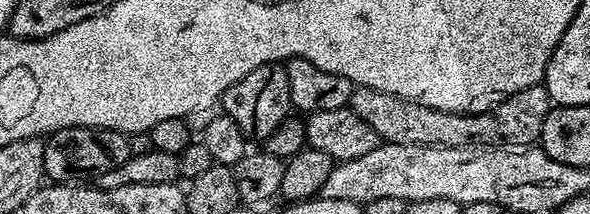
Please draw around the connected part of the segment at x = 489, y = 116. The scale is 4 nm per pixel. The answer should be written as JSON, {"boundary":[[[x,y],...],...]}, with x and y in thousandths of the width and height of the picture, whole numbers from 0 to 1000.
{"boundary":[[[924,393],[875,425],[859,472],[824,528],[761,528],[688,472],[651,425],[602,411],[593,453],[598,509],[649,664],[663,678],[747,678],[751,687],[898,687],[919,636],[922,556],[936,505]]]}

